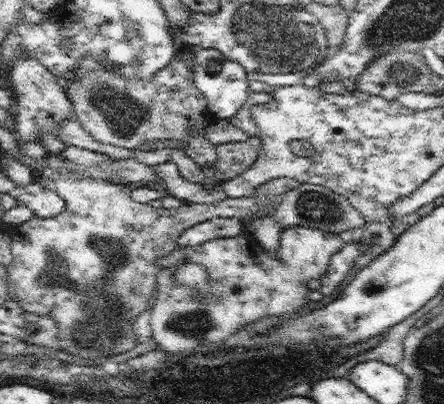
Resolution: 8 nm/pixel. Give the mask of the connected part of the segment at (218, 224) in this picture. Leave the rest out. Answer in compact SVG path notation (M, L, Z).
M215 217L186 228L178 240L178 246L197 246L215 238L234 237L242 232L244 227L242 219Z

